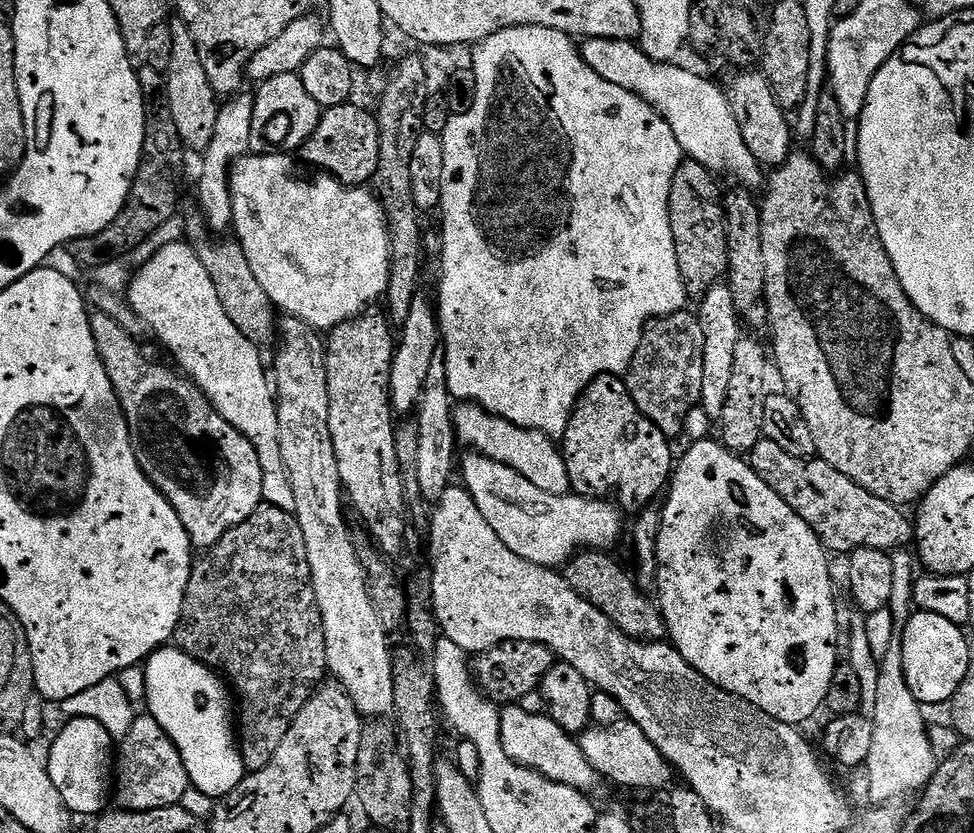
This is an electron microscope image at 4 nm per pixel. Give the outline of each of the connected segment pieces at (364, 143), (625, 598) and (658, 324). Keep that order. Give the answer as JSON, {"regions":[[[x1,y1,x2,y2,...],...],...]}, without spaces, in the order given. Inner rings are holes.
{"regions":[[[356,102,323,109,314,134,304,144,302,155,314,167,320,168,316,170,334,177,347,188,367,185,378,170,378,122,375,115,359,108]],[[581,550,563,565,562,575,564,581,570,585,590,606,602,610,622,634,626,634,635,640,645,642,660,642,665,639,666,629,664,627,664,615,660,613,659,607,647,600,645,589,636,583,633,573,628,572,615,560,608,556,604,550]],[[688,311,649,320,626,373,634,406,669,438,684,436,686,414,698,407,702,394,702,326,699,315]]]}

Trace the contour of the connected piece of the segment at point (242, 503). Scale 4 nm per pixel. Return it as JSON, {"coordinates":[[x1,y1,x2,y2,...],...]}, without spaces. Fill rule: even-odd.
{"coordinates":[[93,311,90,330,94,334,94,346,98,346,102,366,124,411,138,466,142,466,146,478,150,478,166,502,174,506,174,514,178,514,193,549,213,548,231,528,246,522,246,518,250,518,263,501,262,467,256,449,222,414,216,412,211,401,192,380,181,375,175,367,155,364,140,349,137,337,118,326,114,318,102,311]]}

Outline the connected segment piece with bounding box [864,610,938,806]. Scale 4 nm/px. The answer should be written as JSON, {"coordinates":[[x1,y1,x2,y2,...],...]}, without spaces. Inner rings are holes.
{"coordinates":[[893,611,895,630,894,639,890,642,889,653,880,661,880,672,877,685,877,701,874,702,874,714,870,718,874,726,873,745,870,746,870,758,864,765,867,770,868,795,867,799,876,806,884,806,896,799,906,796,914,791,917,792,927,787,936,772,938,763,930,744,928,736,928,722,925,722,922,712,923,707,917,702,908,683,905,682,905,670,902,666,902,640,901,634,904,633,906,622,909,621,911,613,909,611]]}

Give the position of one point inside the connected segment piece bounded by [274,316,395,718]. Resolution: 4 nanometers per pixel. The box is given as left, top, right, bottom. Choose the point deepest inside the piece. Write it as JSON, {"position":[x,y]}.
{"position":[357,650]}

